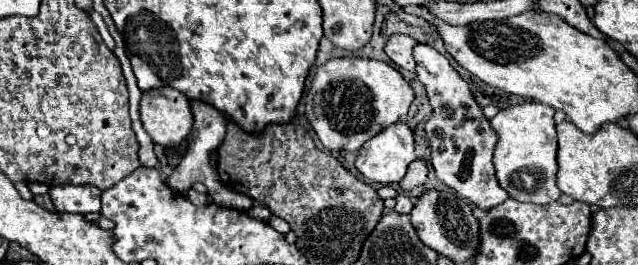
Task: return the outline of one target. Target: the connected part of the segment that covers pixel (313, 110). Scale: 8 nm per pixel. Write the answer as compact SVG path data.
M361 57L329 59L321 65L305 95L305 113L319 141L329 151L359 151L359 147L407 115L413 89L389 63Z

